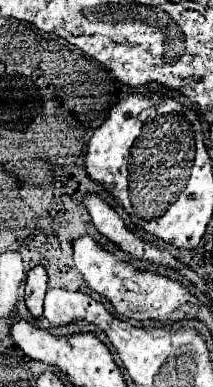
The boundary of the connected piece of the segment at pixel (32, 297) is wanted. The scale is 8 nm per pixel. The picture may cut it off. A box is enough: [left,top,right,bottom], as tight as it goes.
[24,264,48,318]

